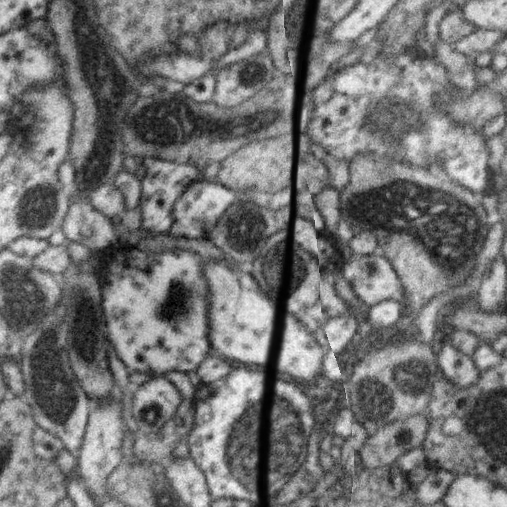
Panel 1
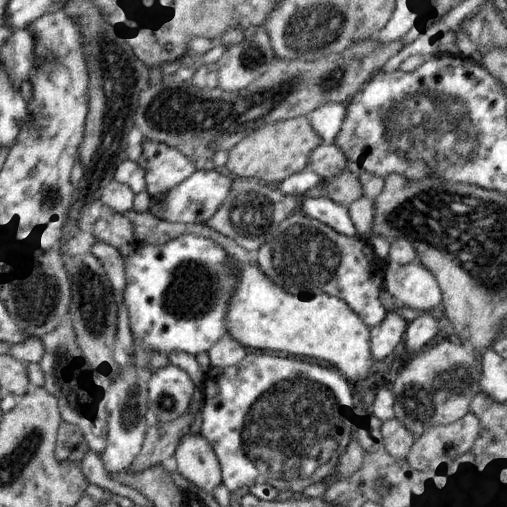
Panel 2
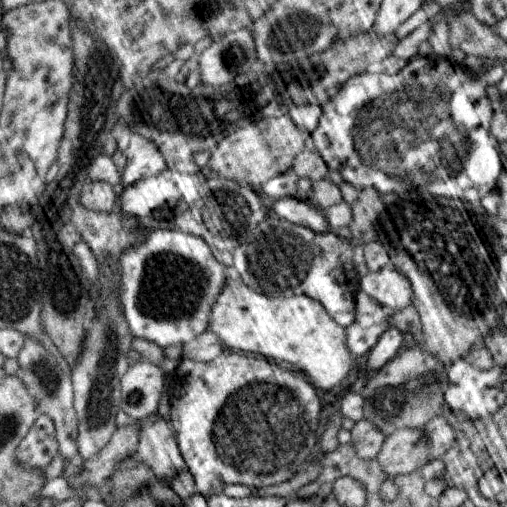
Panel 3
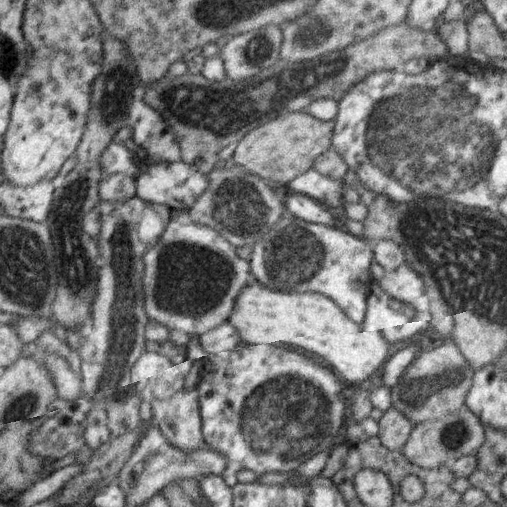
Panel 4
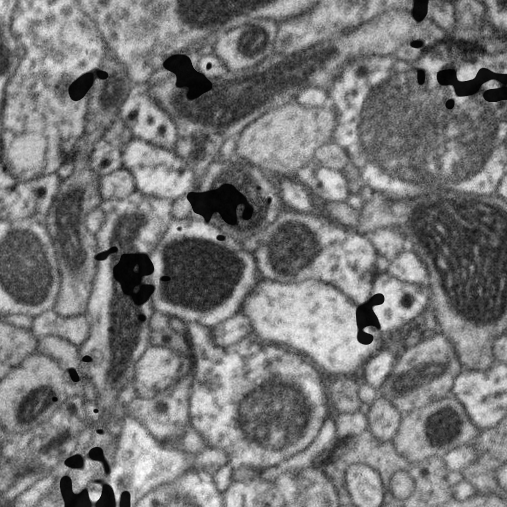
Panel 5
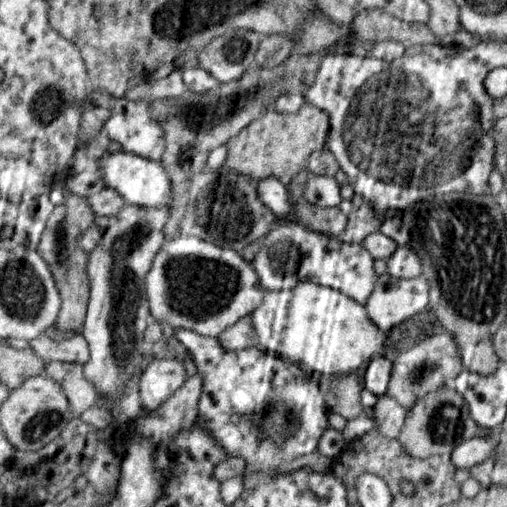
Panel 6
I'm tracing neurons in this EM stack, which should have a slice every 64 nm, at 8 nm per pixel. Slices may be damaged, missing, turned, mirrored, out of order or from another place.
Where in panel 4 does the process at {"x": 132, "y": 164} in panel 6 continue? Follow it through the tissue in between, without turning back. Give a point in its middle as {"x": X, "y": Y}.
{"x": 176, "y": 185}

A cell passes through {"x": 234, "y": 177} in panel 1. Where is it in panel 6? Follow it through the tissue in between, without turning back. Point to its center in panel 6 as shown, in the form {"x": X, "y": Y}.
{"x": 277, "y": 146}

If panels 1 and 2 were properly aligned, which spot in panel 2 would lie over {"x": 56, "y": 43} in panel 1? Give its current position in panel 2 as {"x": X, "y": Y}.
{"x": 69, "y": 37}

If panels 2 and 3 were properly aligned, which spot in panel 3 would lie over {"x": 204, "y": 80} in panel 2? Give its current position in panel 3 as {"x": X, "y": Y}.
{"x": 185, "y": 78}

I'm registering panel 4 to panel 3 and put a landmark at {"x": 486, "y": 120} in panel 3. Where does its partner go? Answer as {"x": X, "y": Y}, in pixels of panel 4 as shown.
{"x": 506, "y": 126}

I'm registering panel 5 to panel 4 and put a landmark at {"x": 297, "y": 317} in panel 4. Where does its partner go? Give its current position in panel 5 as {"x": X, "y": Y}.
{"x": 300, "y": 308}

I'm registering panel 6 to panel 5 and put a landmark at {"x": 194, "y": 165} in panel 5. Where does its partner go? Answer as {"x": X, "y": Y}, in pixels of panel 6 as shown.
{"x": 182, "y": 179}

